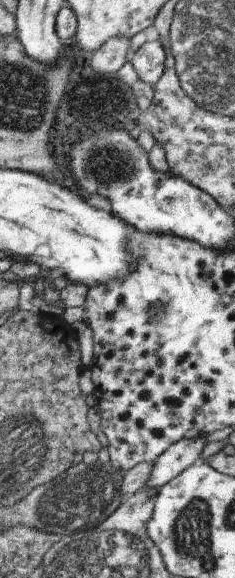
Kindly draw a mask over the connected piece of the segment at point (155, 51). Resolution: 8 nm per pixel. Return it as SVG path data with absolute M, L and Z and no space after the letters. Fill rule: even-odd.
M160 41L144 43L136 53L130 55L130 61L140 75L140 81L146 81L150 85L160 83L166 69L166 53Z

